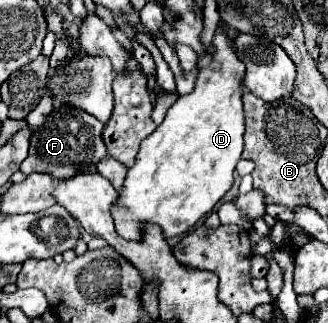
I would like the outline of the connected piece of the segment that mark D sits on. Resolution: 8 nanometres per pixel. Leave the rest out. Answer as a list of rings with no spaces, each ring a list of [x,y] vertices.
[[[217,32],[213,38],[213,54],[211,62],[201,68],[197,76],[195,90],[187,96],[179,96],[177,102],[167,110],[165,120],[157,130],[141,142],[135,164],[127,170],[123,188],[113,202],[113,220],[117,232],[127,238],[139,242],[143,238],[145,224],[161,226],[165,238],[185,236],[201,218],[205,218],[215,204],[227,194],[233,184],[233,170],[243,152],[243,134],[245,134],[245,112],[243,112],[243,82],[245,64],[235,56],[233,44],[229,42],[227,32]]]

